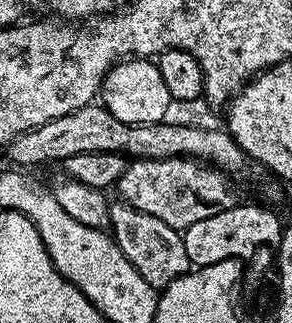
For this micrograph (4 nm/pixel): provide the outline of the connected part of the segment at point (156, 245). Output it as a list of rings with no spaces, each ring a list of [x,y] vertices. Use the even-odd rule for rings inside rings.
[[[115,201],[111,206],[110,234],[121,253],[149,281],[149,285],[156,289],[168,287],[177,277],[192,270],[193,264],[189,261],[189,253],[185,253],[185,241],[181,232],[165,225],[158,217],[149,217],[149,213],[141,213],[141,209],[133,209],[133,205],[122,201]]]

